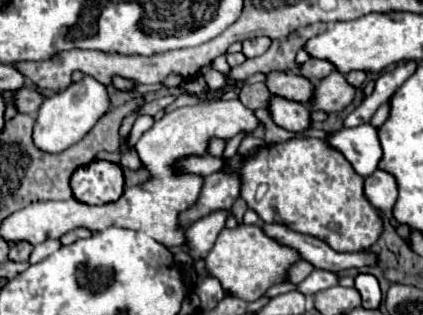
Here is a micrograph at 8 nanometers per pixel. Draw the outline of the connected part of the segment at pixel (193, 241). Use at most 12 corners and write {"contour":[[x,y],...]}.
{"contour":[[219,209],[187,227],[193,259],[211,251],[231,211]]}

